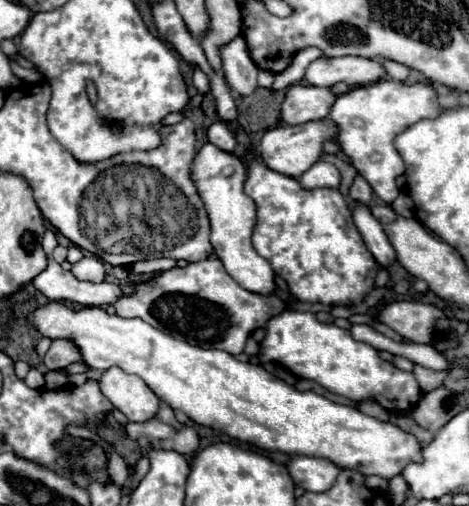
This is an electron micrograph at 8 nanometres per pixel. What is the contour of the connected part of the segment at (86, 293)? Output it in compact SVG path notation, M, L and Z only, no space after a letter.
M49 257L47 269L31 281L49 301L69 301L85 307L111 305L119 297L135 291L133 283L89 283L79 281L71 271L65 271L57 261Z

